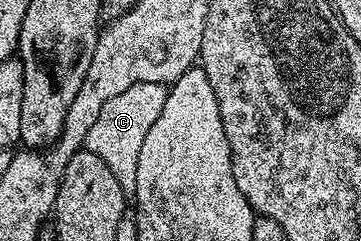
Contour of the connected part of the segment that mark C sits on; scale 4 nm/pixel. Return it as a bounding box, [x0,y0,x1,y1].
[86,82,168,194]

